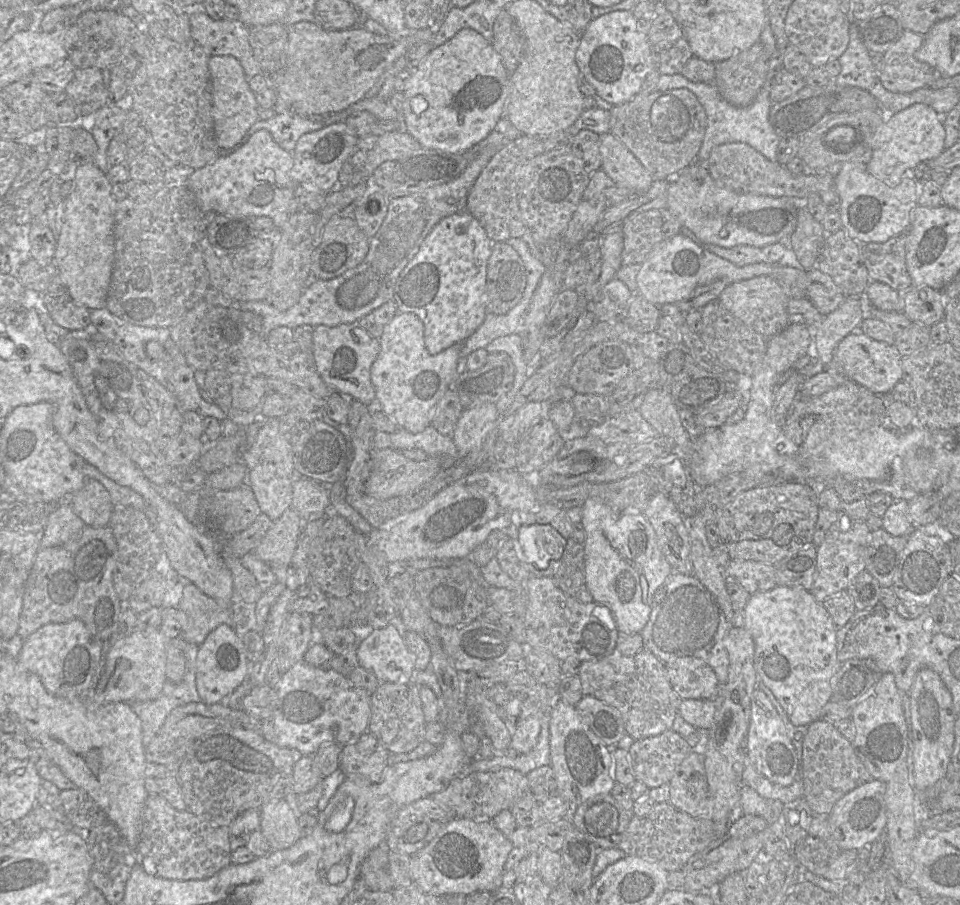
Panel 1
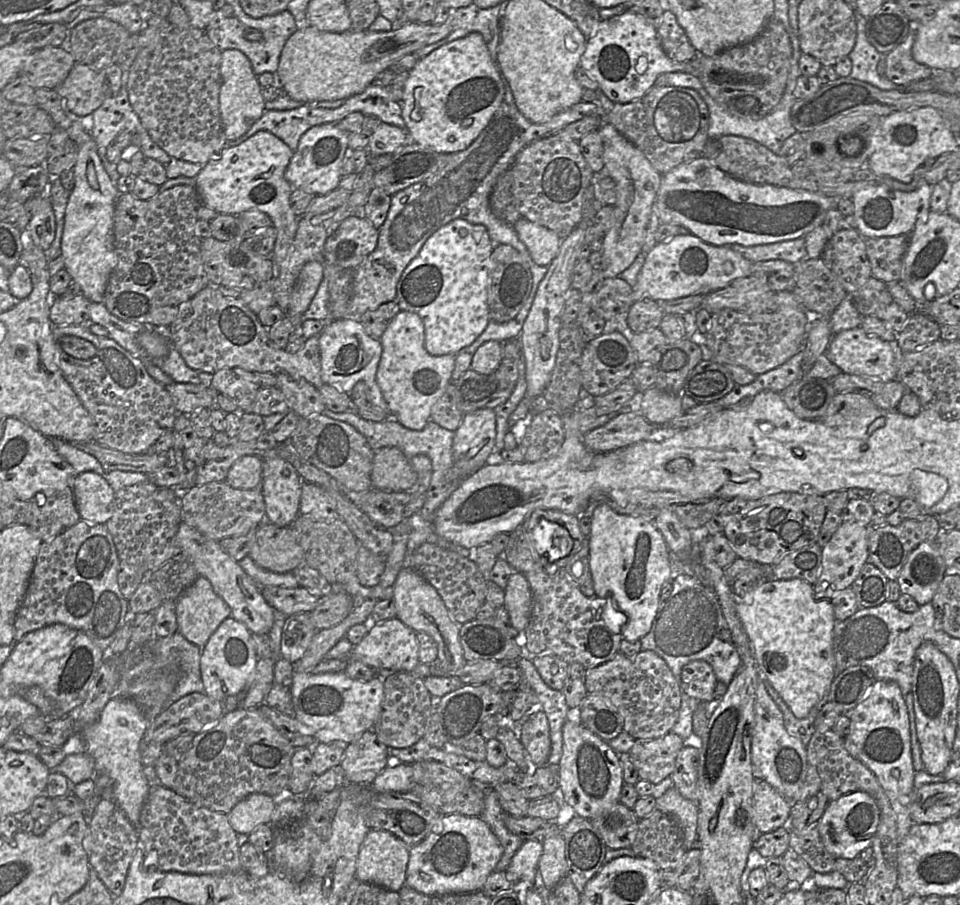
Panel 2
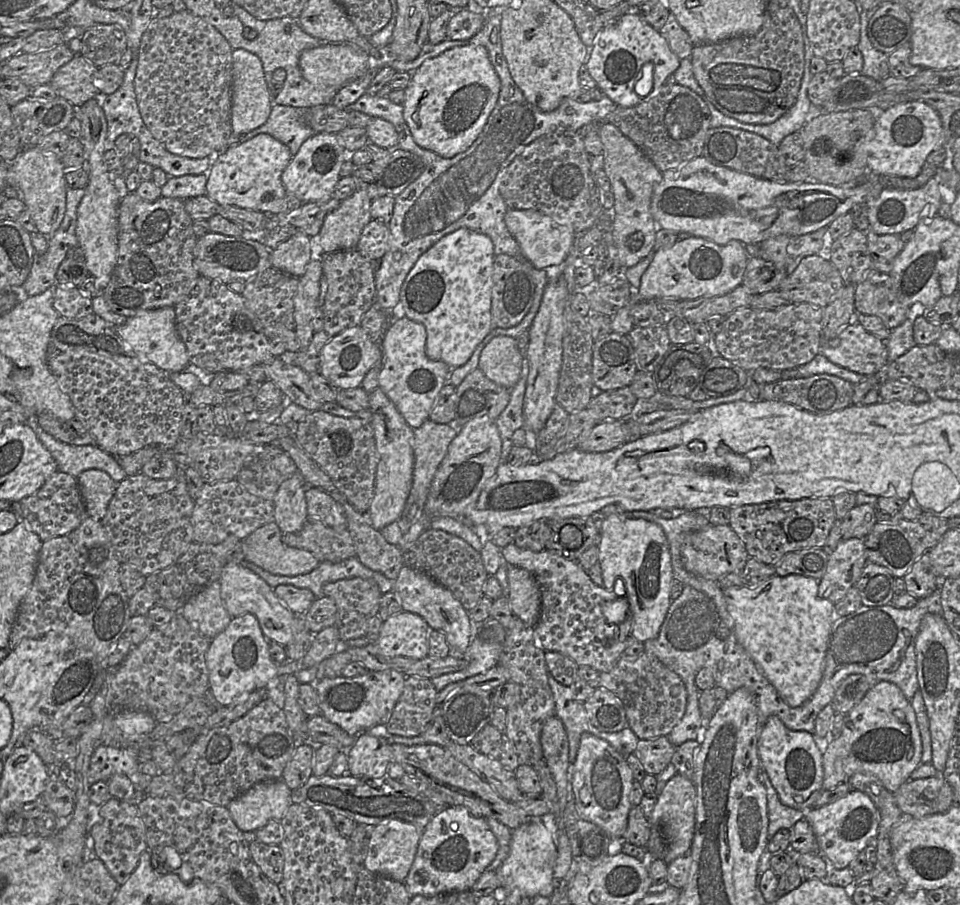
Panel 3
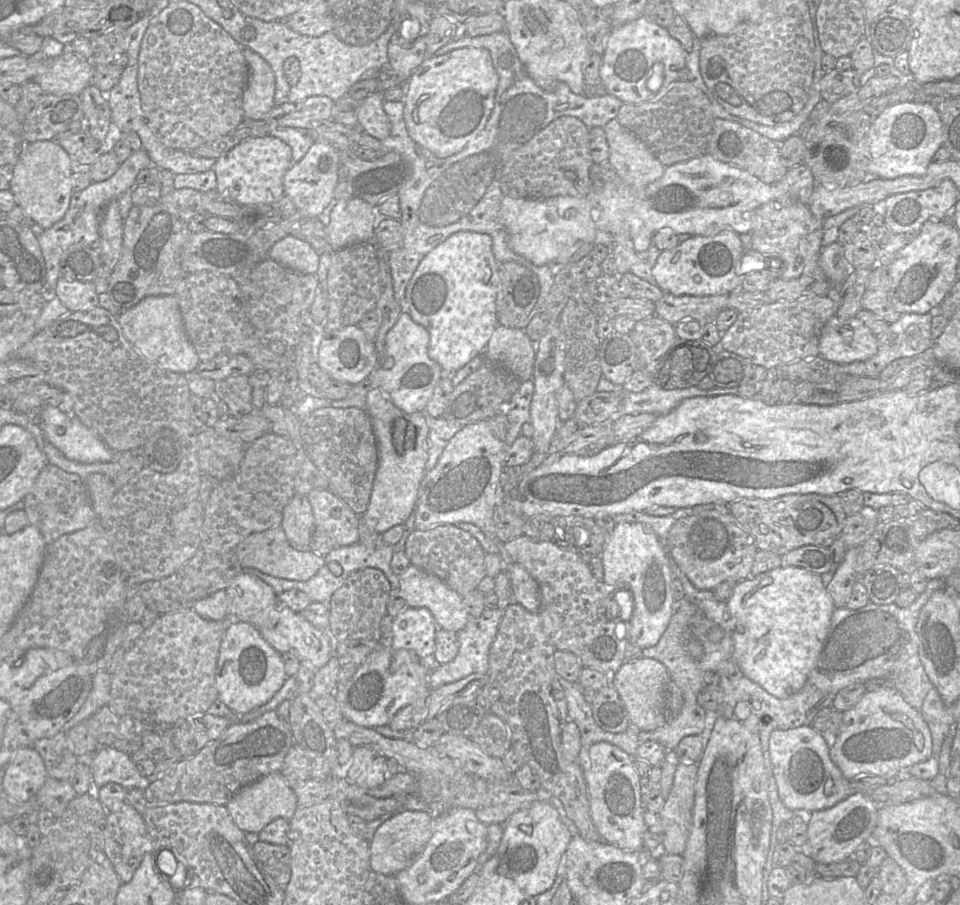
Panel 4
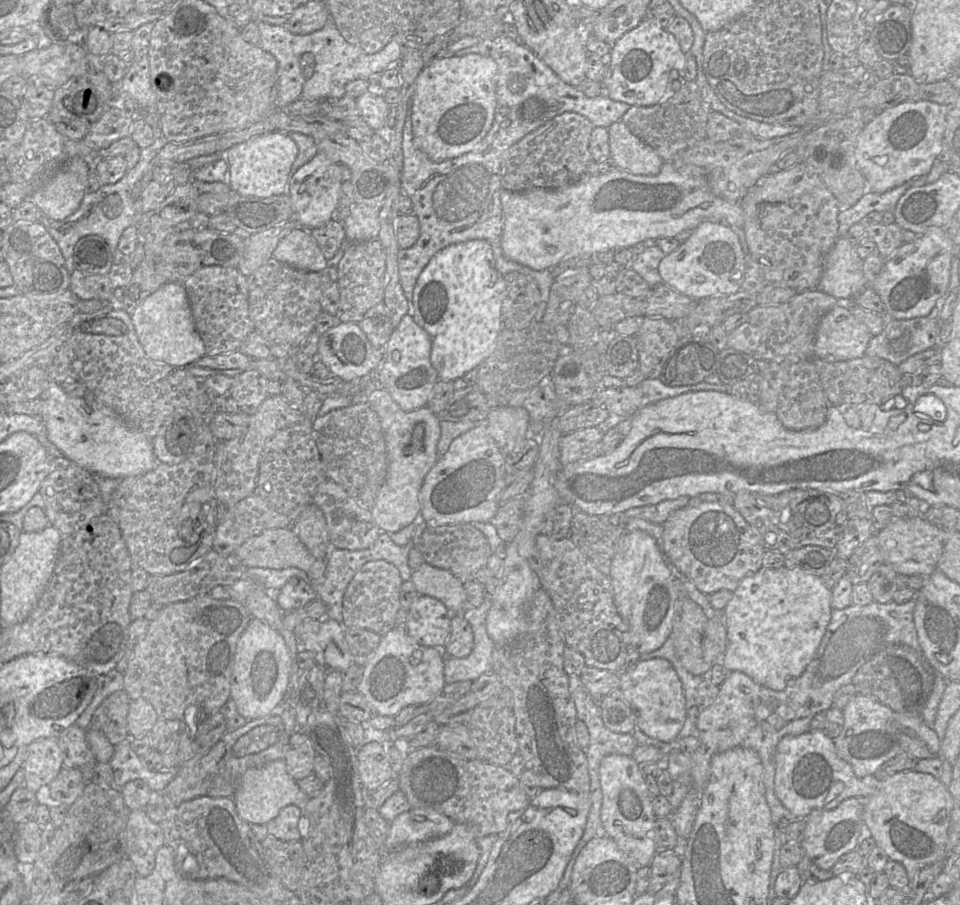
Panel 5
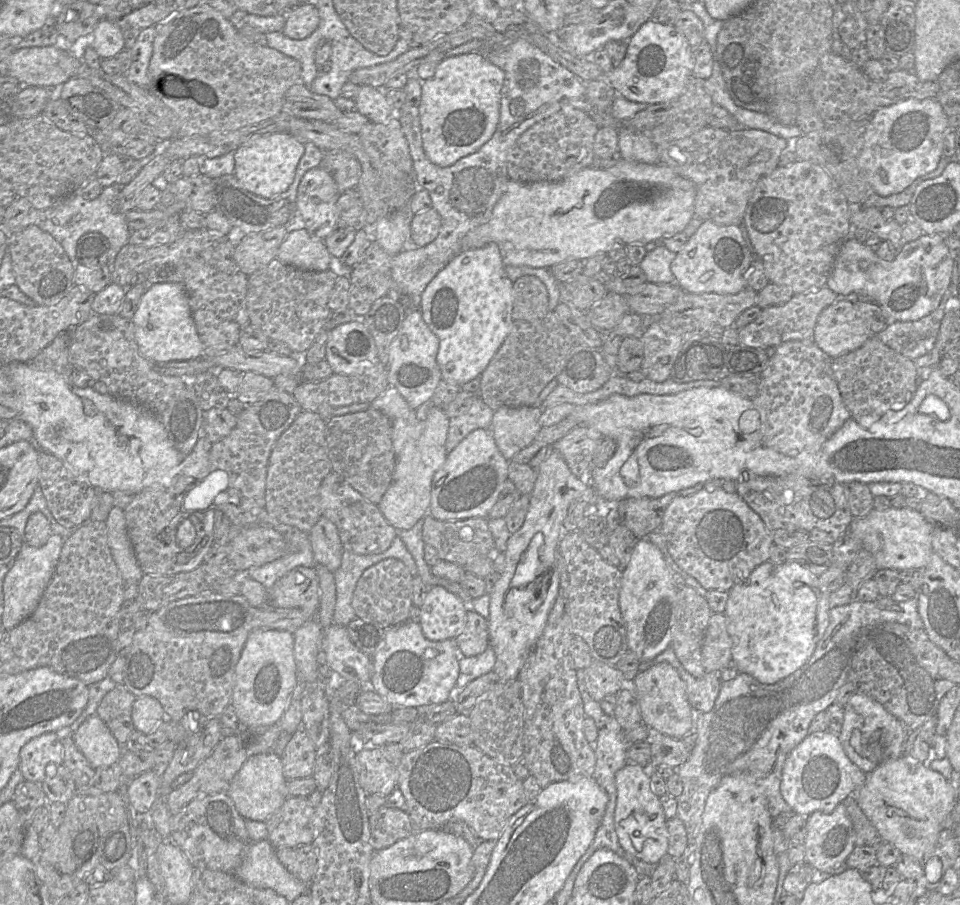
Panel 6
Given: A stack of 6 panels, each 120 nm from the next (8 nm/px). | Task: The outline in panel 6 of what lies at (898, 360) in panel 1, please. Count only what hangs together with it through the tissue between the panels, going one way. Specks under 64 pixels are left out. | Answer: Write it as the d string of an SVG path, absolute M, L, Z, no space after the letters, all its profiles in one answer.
M847 299L826 307L814 328L814 342L832 359L861 347L871 335L856 305Z

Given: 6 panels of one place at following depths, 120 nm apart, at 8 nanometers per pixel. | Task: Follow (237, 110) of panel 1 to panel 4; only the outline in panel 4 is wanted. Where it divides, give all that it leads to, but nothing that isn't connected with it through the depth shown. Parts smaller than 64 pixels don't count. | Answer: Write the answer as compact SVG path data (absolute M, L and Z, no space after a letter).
M243 48L248 64L248 82L243 95L244 117L262 120L275 107L275 77L268 63L249 48Z

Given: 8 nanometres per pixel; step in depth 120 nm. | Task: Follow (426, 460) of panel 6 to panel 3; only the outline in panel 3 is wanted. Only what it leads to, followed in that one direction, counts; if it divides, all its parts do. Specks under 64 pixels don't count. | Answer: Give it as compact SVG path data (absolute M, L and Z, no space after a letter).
M380 387L369 393L369 410L373 429L378 464L374 487L374 497L368 510L372 526L381 530L397 521L405 508L413 483L414 453L411 446L413 429L406 423L393 402Z

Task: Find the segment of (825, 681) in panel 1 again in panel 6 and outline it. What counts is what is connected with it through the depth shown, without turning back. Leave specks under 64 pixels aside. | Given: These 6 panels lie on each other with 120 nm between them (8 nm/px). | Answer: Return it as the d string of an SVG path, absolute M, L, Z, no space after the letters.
M789 561L759 565L748 579L729 590L724 614L732 639L732 660L738 671L744 672L760 683L775 684L802 667L812 656L817 643L829 625L829 592L816 575L804 565Z

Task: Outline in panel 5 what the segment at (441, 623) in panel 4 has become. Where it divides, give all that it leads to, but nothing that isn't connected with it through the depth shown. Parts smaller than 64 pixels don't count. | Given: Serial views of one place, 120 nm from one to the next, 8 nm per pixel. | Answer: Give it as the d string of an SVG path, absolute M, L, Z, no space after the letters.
M423 563L413 570L410 581L419 595L440 600L452 615L464 612L466 601L464 583L451 572Z

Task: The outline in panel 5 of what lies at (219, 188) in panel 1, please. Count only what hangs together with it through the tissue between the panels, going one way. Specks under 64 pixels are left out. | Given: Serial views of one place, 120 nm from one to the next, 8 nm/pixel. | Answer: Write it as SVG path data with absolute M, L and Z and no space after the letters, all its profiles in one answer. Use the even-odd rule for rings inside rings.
M287 133L263 134L235 145L221 154L229 165L228 186L231 191L244 197L258 198L269 198L288 193L291 168L298 155L298 147ZM298 227L286 235L279 242L272 258L305 272L322 272L328 265L310 230L304 227Z

